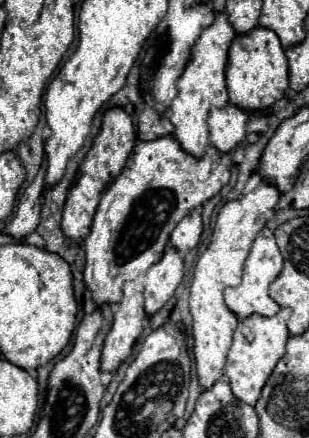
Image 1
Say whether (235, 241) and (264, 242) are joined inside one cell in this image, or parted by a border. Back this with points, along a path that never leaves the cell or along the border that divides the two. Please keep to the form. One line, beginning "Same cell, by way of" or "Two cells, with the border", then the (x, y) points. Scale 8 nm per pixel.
Two cells, with the border (240, 319), (234, 311), (231, 311), (225, 305), (224, 290), (230, 286), (240, 285), (245, 261), (249, 256), (251, 245), (255, 237), (267, 226)

